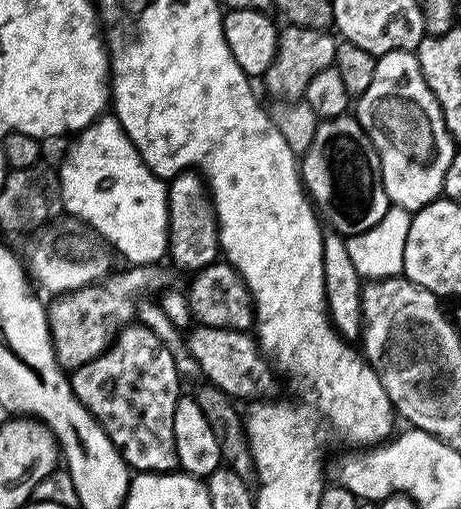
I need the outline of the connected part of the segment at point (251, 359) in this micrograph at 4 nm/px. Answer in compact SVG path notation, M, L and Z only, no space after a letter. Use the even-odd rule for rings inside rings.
M196 323L187 330L186 340L197 370L201 374L204 372L203 380L207 384L218 387L233 399L264 399L271 394L268 392L275 387L277 374L251 332L243 329L206 327Z

